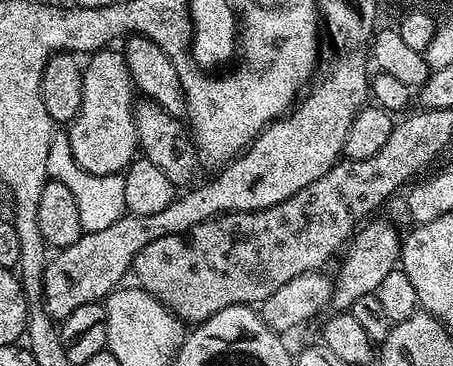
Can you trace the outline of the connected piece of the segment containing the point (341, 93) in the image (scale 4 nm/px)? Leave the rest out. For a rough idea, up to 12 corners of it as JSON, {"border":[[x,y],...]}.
{"border":[[342,50],[213,181],[84,233],[44,268],[63,323],[103,302],[146,243],[281,205],[341,160],[369,100]]}

